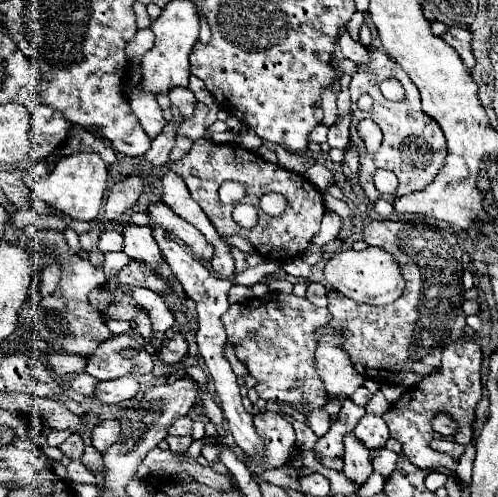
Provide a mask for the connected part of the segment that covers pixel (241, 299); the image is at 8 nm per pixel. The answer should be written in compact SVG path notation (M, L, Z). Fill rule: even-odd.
M232 285L230 291L228 291L228 301L233 303L246 303L252 297L252 289L250 287L244 287L244 285Z

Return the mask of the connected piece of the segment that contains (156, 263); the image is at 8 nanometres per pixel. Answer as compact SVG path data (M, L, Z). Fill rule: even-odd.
M130 223L124 229L124 253L130 259L146 263L146 265L150 265L154 269L164 267L164 257L162 257L162 251L160 251L158 243L152 237L150 225L140 227L140 225Z

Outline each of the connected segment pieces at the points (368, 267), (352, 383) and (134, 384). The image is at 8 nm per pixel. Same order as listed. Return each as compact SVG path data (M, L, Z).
M366 247L362 251L344 249L334 253L324 267L324 279L332 285L334 291L358 303L370 303L370 305L388 305L396 301L404 291L404 279L398 271L394 257L378 247Z
M338 331L318 341L316 369L326 389L326 395L348 395L364 383L364 377L352 367L350 357L340 347Z
M132 377L122 379L110 379L110 381L98 381L94 395L102 403L120 403L126 399L132 399L138 393L138 381Z

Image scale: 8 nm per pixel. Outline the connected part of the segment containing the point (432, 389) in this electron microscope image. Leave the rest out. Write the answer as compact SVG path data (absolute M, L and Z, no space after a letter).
M458 339L454 343L448 343L442 349L442 361L444 365L434 371L432 375L426 375L416 387L406 389L410 403L406 403L406 399L398 401L396 405L392 405L384 415L382 415L388 429L390 429L390 437L402 443L402 453L410 459L410 463L414 463L420 469L436 469L436 467L446 467L450 471L450 475L456 479L456 467L458 467L458 459L440 453L430 445L430 441L436 437L434 429L432 429L432 419L438 413L448 413L456 423L458 423L458 431L452 435L452 439L464 447L468 447L472 443L472 423L474 423L474 409L478 405L478 401L482 399L482 383L480 383L480 359L482 351L476 343L466 341L466 339Z

